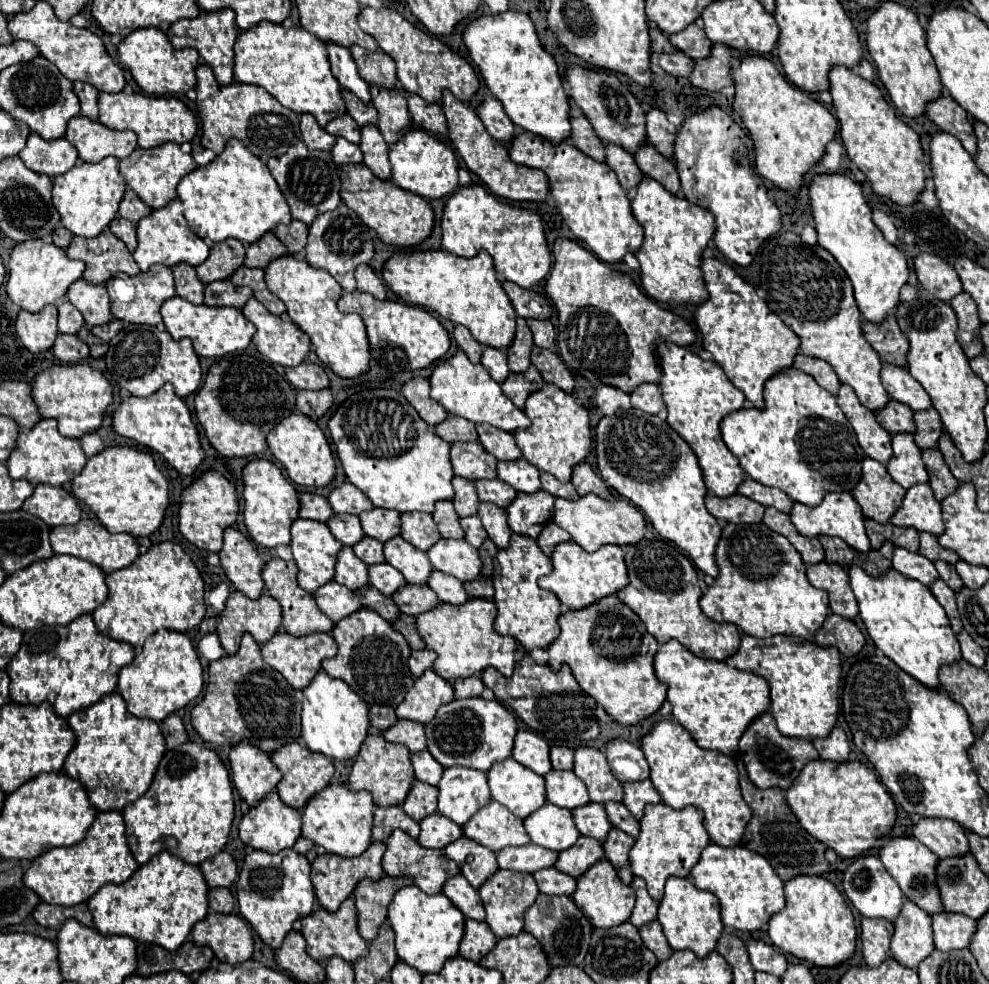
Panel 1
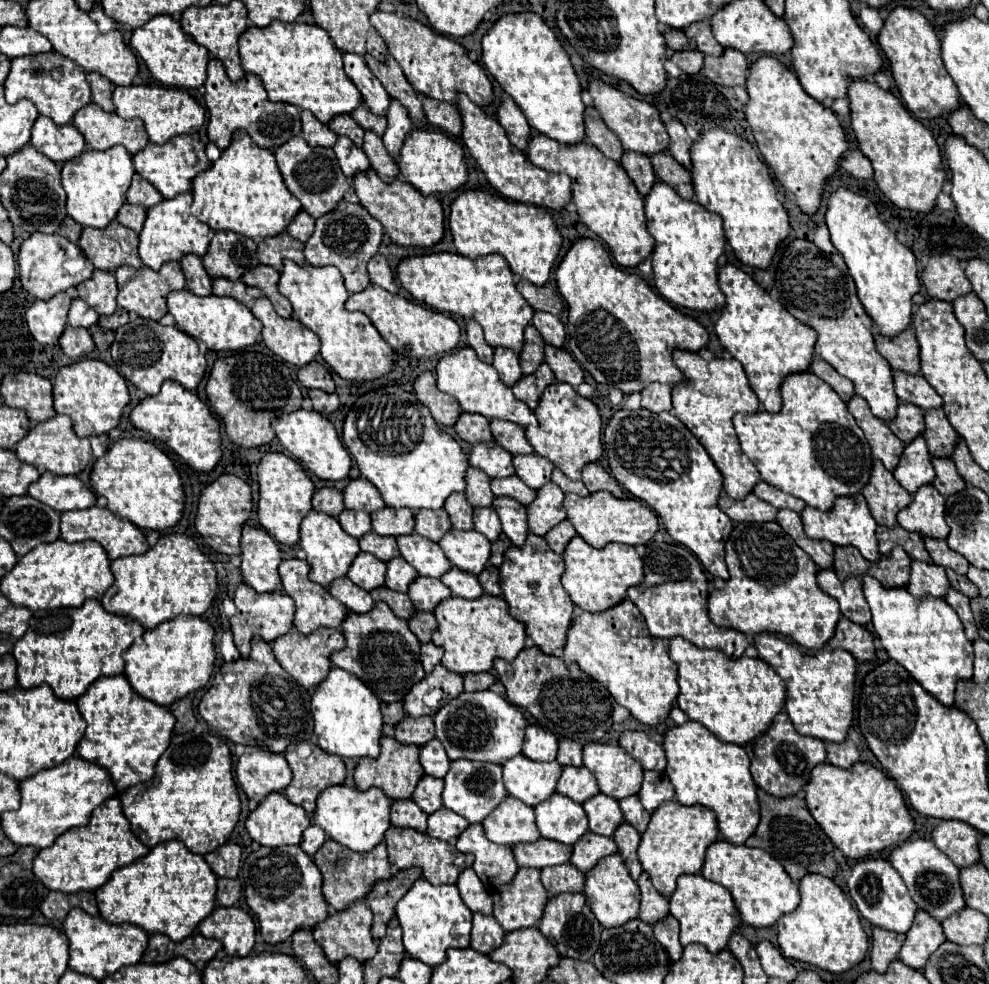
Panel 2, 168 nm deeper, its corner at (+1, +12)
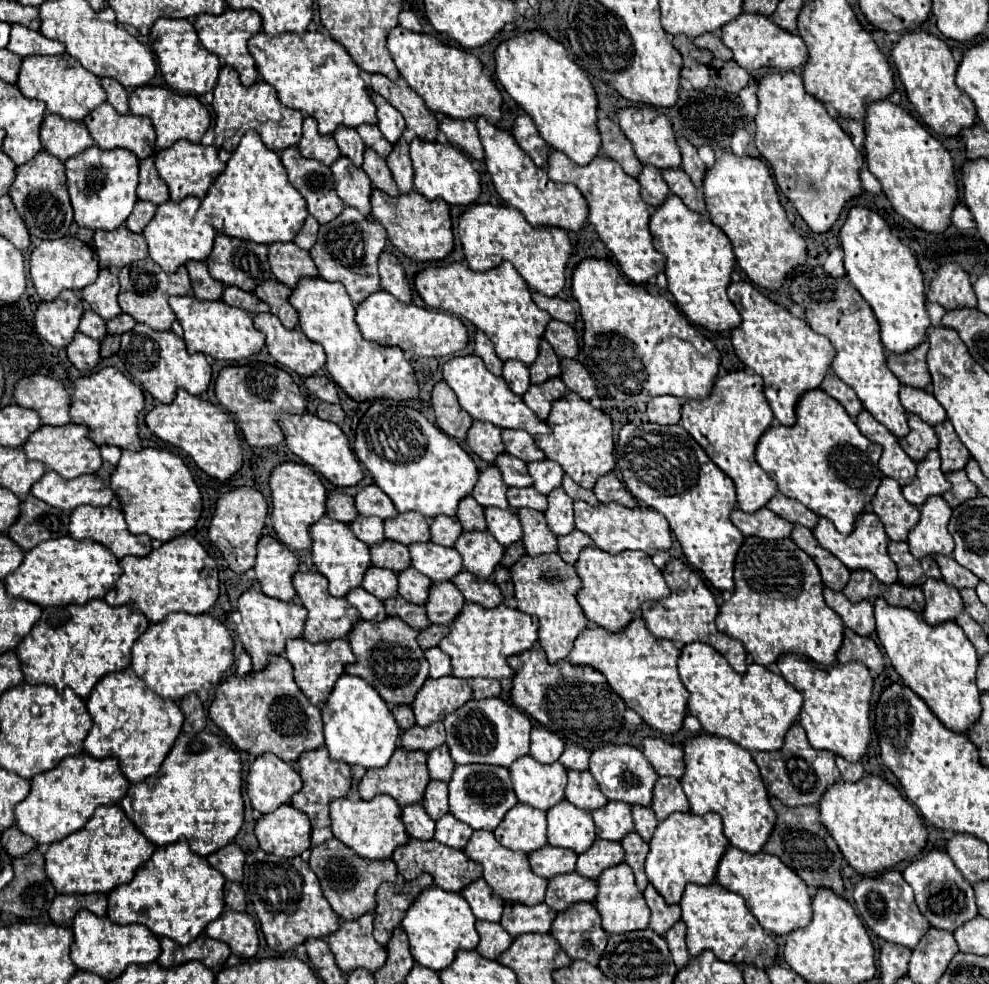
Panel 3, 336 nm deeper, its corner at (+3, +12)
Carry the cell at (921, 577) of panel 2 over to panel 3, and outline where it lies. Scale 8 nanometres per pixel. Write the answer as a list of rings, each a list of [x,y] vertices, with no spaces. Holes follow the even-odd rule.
[[[928,580],[922,590],[926,596],[926,608],[922,616],[930,626],[956,620],[956,616],[964,610],[960,592],[956,588],[950,588],[944,580]]]

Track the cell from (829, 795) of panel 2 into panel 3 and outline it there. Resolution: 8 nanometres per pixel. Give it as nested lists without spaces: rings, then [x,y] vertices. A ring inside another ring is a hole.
[[[864,776],[858,784],[838,780],[820,800],[820,820],[836,840],[844,860],[862,876],[886,872],[898,862],[916,858],[928,840],[918,810],[878,776]]]

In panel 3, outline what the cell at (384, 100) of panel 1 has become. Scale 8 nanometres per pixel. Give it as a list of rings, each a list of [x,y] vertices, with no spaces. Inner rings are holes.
[[[400,140],[394,144],[392,154],[386,158],[386,164],[400,188],[402,194],[408,194],[414,190],[414,172],[412,172],[412,160],[408,156],[408,144],[406,140]]]

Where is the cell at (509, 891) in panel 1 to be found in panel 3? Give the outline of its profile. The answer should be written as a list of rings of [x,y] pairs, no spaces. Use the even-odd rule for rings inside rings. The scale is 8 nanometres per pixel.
[[[506,902],[504,908],[504,916],[500,920],[502,928],[512,936],[520,936],[520,934],[528,934],[528,932],[550,932],[550,926],[554,922],[558,912],[554,912],[550,906],[536,904],[536,906],[522,906],[522,904],[510,904]]]

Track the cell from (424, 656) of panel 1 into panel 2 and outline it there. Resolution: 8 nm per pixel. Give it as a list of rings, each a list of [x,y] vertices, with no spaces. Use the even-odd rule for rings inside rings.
[[[432,642],[422,644],[422,648],[420,648],[420,660],[422,660],[422,666],[424,666],[424,672],[426,672],[426,674],[432,672],[432,668],[434,668],[436,664],[440,664],[442,654],[444,654],[442,648],[438,648],[436,644],[432,644]]]

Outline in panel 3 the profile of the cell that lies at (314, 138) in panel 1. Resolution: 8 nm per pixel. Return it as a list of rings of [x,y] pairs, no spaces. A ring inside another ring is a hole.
[[[304,118],[304,134],[298,144],[298,150],[304,158],[314,158],[320,164],[332,166],[340,158],[340,150],[332,136],[322,136],[316,128],[314,118]]]

